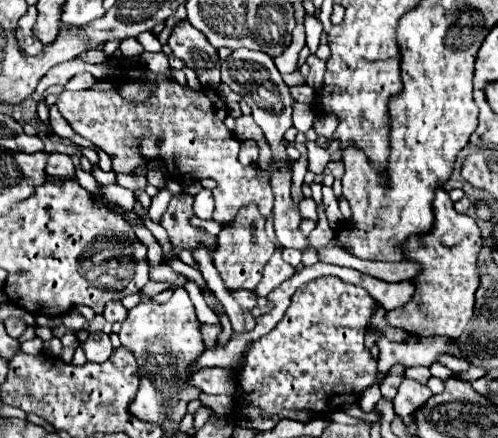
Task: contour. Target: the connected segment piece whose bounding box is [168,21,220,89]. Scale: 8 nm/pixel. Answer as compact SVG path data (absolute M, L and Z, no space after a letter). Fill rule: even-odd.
M180 21L170 35L168 47L182 59L190 69L198 73L202 87L220 85L220 57L218 51L208 43L204 33L194 29L188 21Z

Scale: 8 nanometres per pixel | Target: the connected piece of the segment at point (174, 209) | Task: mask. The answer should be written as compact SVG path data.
M188 193L172 195L166 211L160 217L160 225L166 229L170 245L172 245L170 257L174 259L178 259L184 249L194 251L198 247L206 247L212 253L214 247L218 247L216 235L204 233L198 227L190 225L190 219L194 217L192 203L194 203L194 197Z

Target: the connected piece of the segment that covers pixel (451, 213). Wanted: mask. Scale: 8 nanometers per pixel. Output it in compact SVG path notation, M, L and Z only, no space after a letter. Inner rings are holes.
M444 189L436 191L434 215L434 229L428 235L410 237L404 247L406 259L422 265L422 275L416 277L416 293L404 307L388 311L386 321L390 325L404 327L414 337L446 335L458 339L472 317L474 295L480 287L476 259L482 249L482 237L476 221L458 213Z

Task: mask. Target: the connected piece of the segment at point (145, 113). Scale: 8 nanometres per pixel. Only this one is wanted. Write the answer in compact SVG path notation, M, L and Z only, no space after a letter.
M138 67L138 69L126 69L124 71L128 77L136 77L136 75L144 75L148 79L148 83L154 83L158 89L154 91L154 95L144 101L144 103L128 103L118 89L112 91L66 91L58 97L56 107L62 113L62 117L70 123L70 127L90 139L94 145L98 145L102 151L106 151L108 155L112 155L112 163L114 163L114 171L120 173L132 173L138 165L146 165L150 159L160 159L164 161L164 169L168 173L168 177L186 183L192 179L202 179L202 177L210 177L216 181L217 186L213 189L213 197L215 208L213 211L213 220L218 223L232 223L238 213L238 209L248 203L256 203L262 209L262 217L268 219L272 205L274 205L274 193L270 191L270 179L266 179L264 175L258 175L258 167L244 167L238 161L238 147L240 141L234 139L234 135L226 129L224 119L228 115L228 109L222 101L222 97L218 97L214 91L192 91L190 87L182 87L176 81L168 81L164 75L154 75L152 71Z

